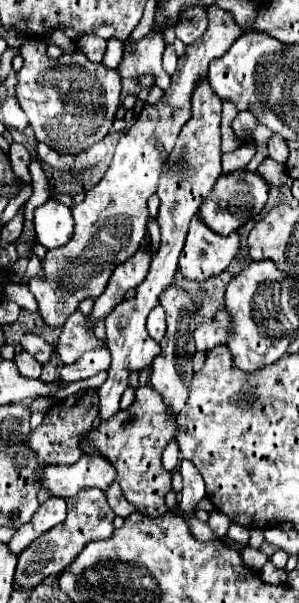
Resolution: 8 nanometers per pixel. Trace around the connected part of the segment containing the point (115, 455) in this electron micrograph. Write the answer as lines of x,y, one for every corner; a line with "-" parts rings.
142,386
136,390
136,400
126,410
120,410
118,414
114,414
114,418
110,418
110,422
102,422
98,430
92,430
90,438
86,438
86,442
82,442
82,446
84,446
86,454
90,450
102,450
102,454
106,454
106,458
118,470
118,484
122,486
126,500
130,504
134,504
138,512
150,514
150,518
156,518
156,516
170,512
170,508
166,506
166,492
170,492
170,488
172,488
170,474
162,468
160,458
162,458
164,446
174,438
174,430
176,430
176,422
166,414
166,404
158,396
158,392
152,386

